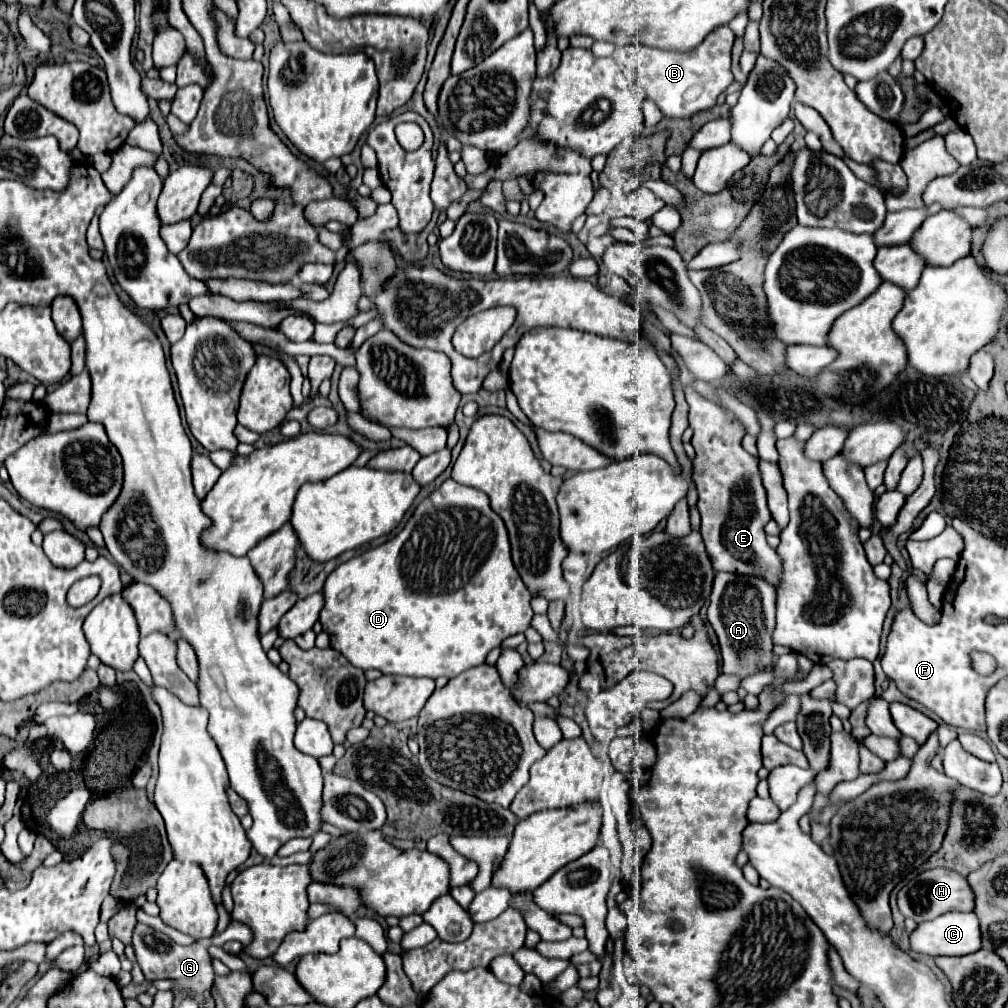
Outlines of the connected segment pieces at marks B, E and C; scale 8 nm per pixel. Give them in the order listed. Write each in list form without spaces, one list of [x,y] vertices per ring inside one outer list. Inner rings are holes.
[[[718,26],[690,52],[660,50],[642,44],[624,46],[620,52],[626,54],[626,66],[634,72],[646,98],[660,108],[664,118],[692,118],[702,110],[714,108],[716,98],[732,84],[734,76],[730,72],[730,48],[734,38],[736,36],[728,26]]]
[[[672,348],[671,354],[678,362],[680,368],[680,384],[686,396],[686,402],[690,406],[688,410],[688,422],[690,428],[694,430],[692,436],[692,446],[696,450],[696,458],[694,458],[694,484],[698,488],[698,510],[700,510],[700,518],[702,518],[702,538],[706,544],[706,550],[712,558],[712,566],[716,572],[732,572],[732,574],[748,574],[748,576],[758,576],[766,582],[770,582],[770,586],[774,586],[778,590],[780,586],[780,576],[782,576],[782,558],[778,556],[778,552],[774,548],[768,546],[766,542],[766,534],[764,534],[764,526],[770,522],[770,510],[766,504],[766,490],[762,486],[760,480],[760,470],[758,470],[758,458],[750,456],[746,450],[742,450],[740,440],[746,434],[744,426],[724,408],[708,402],[706,398],[702,398],[692,384],[696,382],[694,374],[690,370],[686,370],[686,364],[682,362],[679,354]]]
[[[950,912],[916,926],[910,934],[910,948],[928,956],[964,956],[980,950],[976,914]]]

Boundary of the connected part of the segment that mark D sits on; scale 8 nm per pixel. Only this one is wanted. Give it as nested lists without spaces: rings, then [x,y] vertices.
[[[448,478],[442,482],[440,488],[436,488],[426,500],[422,500],[416,510],[414,516],[408,520],[408,524],[402,528],[402,532],[398,536],[394,536],[392,540],[350,558],[348,562],[340,564],[324,582],[322,588],[324,594],[324,608],[320,610],[320,624],[322,630],[326,634],[330,634],[330,646],[340,652],[346,660],[350,660],[352,666],[368,670],[368,668],[376,668],[382,674],[398,674],[398,676],[428,676],[428,678],[438,678],[438,676],[446,676],[446,678],[454,678],[460,672],[480,666],[486,660],[486,654],[492,648],[498,648],[500,642],[508,636],[514,636],[518,632],[524,632],[530,628],[532,622],[532,608],[530,608],[530,600],[532,594],[526,588],[524,580],[520,578],[518,570],[512,564],[510,558],[510,542],[508,542],[508,532],[504,530],[504,522],[502,518],[490,508],[490,500],[484,492],[458,484],[456,480]]]

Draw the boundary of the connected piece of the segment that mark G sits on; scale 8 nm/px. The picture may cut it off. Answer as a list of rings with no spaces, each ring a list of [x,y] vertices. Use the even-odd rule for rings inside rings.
[[[231,920],[225,931],[214,934],[210,938],[195,940],[190,946],[180,946],[176,942],[172,942],[166,934],[152,930],[146,924],[136,924],[134,928],[134,936],[132,936],[132,946],[136,950],[136,960],[144,972],[146,978],[166,978],[174,982],[174,988],[184,990],[182,996],[188,998],[200,998],[206,990],[210,990],[212,980],[214,980],[214,970],[210,966],[210,954],[208,954],[208,946],[219,945],[223,946],[226,942],[236,940],[241,942],[243,946],[251,943],[253,934],[251,929],[240,922]],[[236,933],[236,939],[235,939]]]

